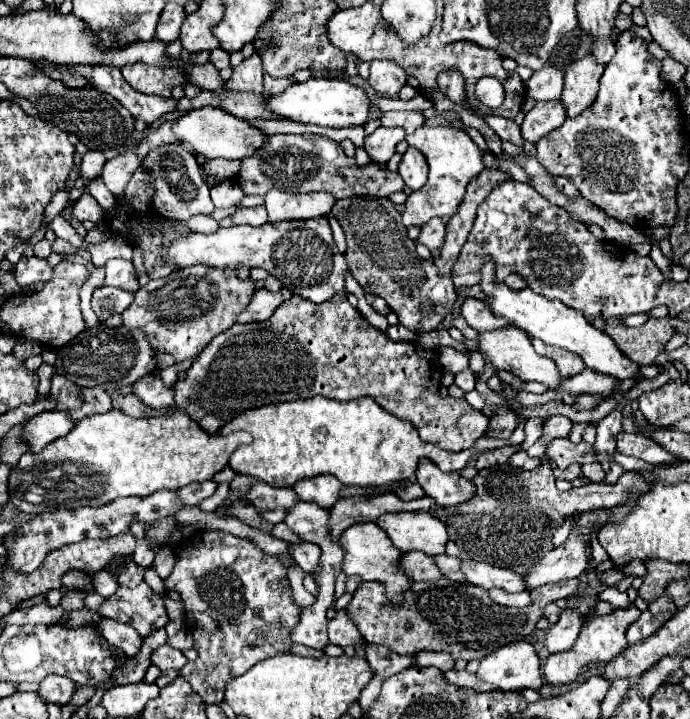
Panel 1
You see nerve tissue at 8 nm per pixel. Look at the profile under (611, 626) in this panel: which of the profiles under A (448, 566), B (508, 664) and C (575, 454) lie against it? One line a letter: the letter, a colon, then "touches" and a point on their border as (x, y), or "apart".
A: apart
B: touches (542, 675)
C: apart

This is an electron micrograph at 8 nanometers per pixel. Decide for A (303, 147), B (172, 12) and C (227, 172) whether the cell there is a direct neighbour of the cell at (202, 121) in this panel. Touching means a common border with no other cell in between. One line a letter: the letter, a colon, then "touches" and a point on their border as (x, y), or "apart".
A: touches (255, 150)
B: apart
C: touches (222, 158)

